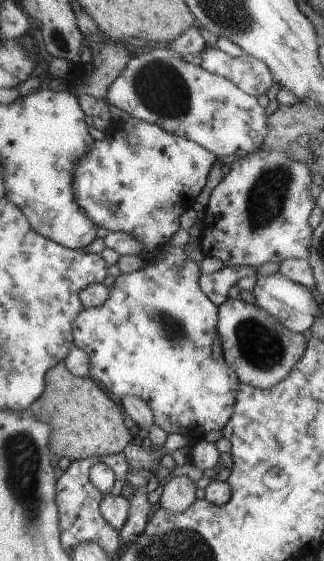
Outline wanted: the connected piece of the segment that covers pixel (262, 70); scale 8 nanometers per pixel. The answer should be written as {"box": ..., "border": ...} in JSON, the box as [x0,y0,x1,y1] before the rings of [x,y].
{"box":[200,45,275,98],"border":[[[206,45],[200,53],[200,59],[201,69],[224,77],[243,93],[256,98],[275,83],[266,63],[249,54],[230,57],[219,51],[216,45]]]}

